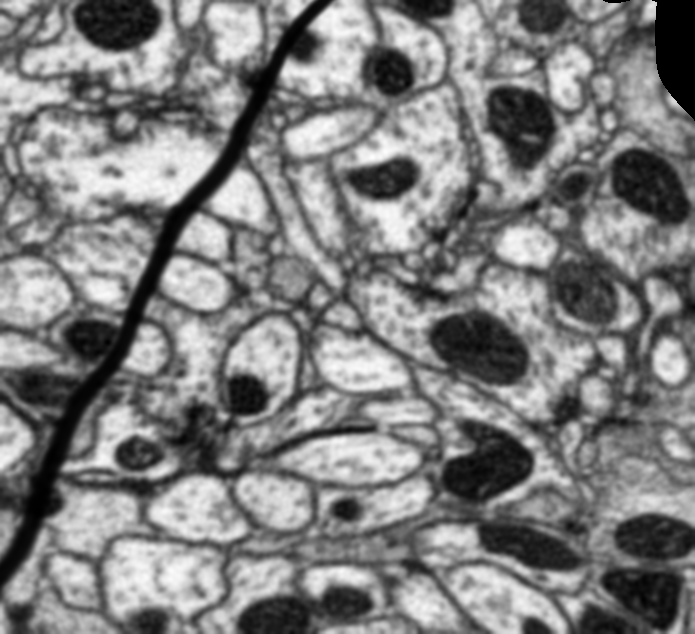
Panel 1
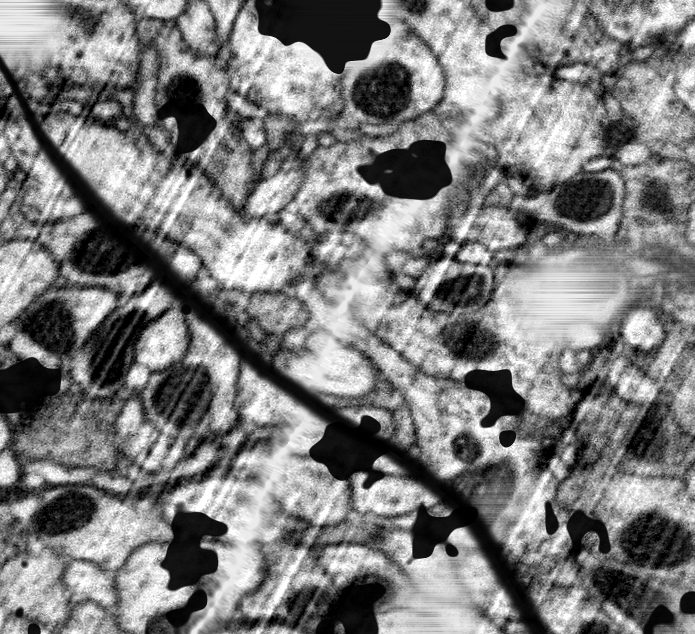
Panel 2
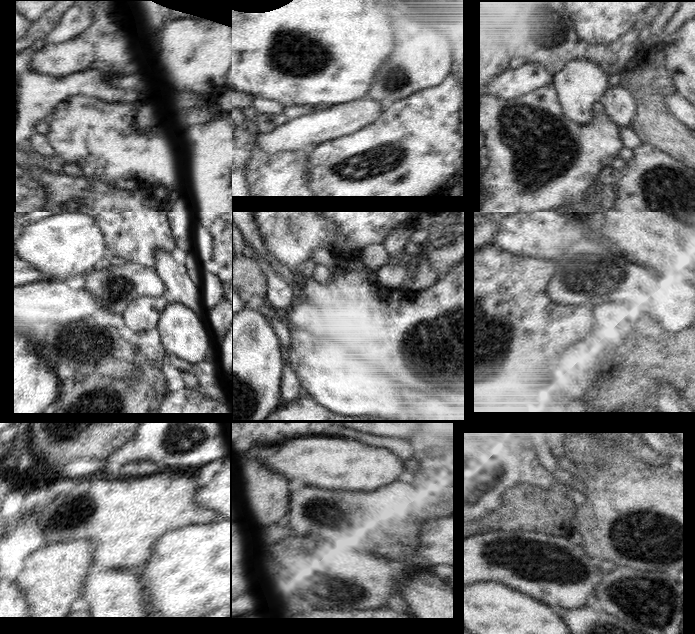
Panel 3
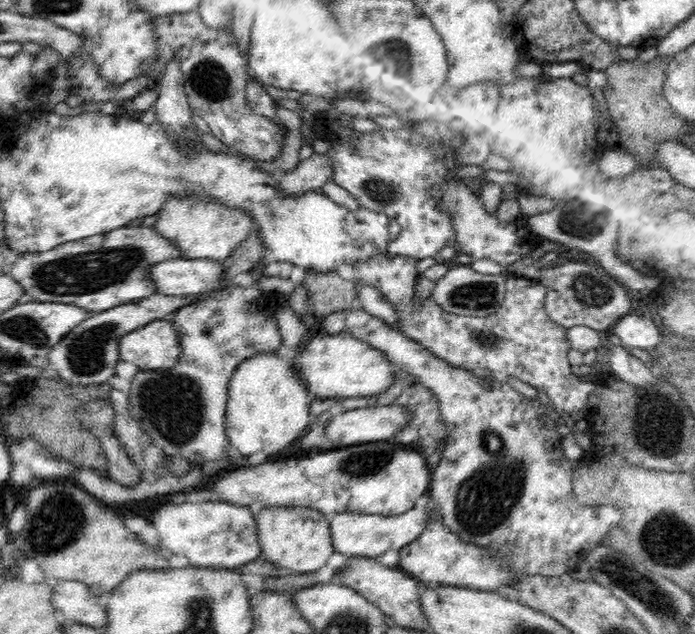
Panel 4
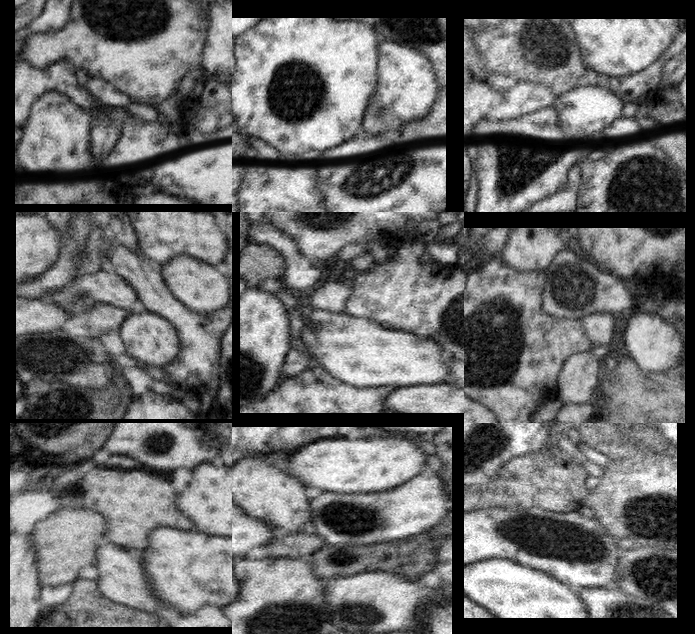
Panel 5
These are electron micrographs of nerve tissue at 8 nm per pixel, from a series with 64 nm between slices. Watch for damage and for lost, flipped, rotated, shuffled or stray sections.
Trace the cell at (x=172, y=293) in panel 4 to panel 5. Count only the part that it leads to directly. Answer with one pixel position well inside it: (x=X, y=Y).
(x=194, y=284)

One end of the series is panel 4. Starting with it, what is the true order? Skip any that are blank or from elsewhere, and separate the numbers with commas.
4, 2, 1, 3, 5

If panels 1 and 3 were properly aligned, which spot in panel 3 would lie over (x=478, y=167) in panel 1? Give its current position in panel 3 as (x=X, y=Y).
(x=488, y=170)

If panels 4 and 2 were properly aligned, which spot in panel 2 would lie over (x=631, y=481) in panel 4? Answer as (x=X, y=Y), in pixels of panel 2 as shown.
(x=616, y=488)

